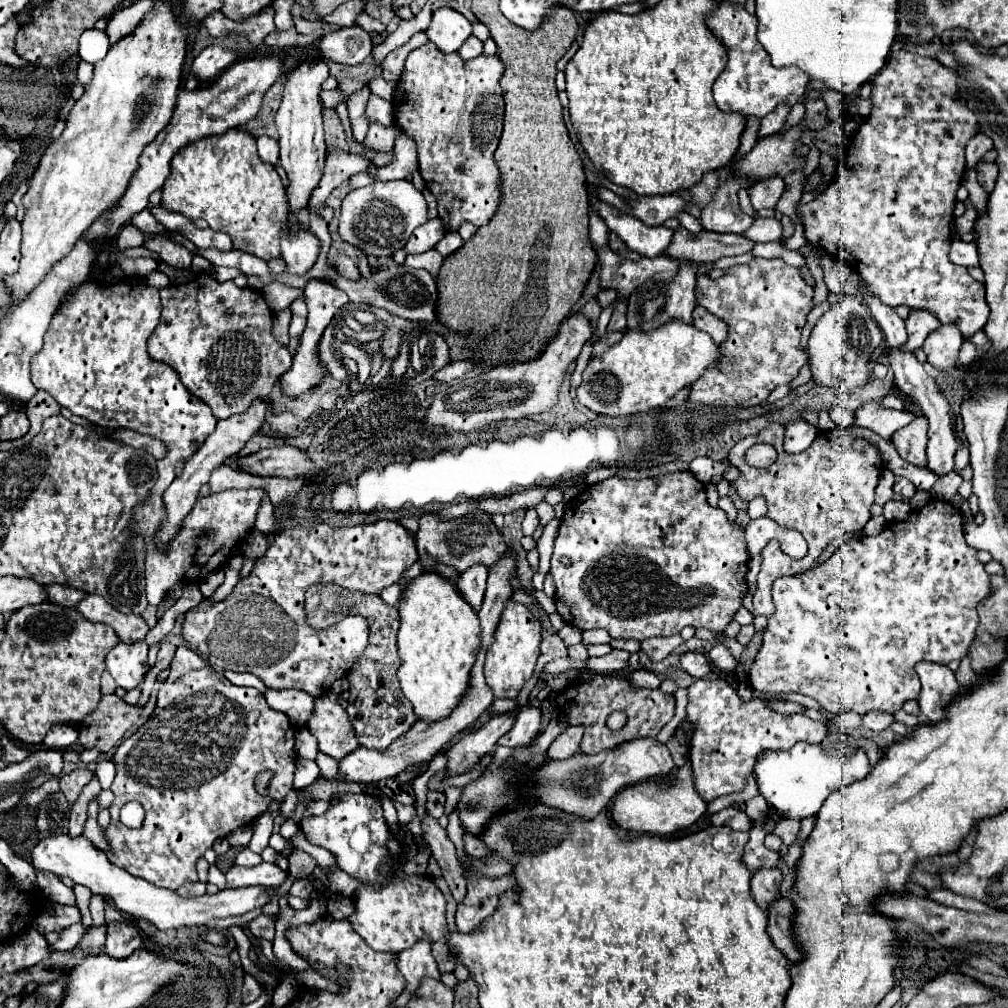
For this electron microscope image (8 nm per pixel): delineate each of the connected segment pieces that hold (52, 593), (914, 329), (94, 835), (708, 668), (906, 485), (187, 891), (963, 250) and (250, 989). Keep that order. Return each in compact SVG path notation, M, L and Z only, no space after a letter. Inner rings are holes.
M50 584L50 586L44 586L44 592L48 594L48 600L58 604L58 606L68 606L68 608L74 608L86 594L84 592L78 592L70 586L62 586L62 584Z
M912 310L910 316L906 318L906 332L908 332L908 340L906 344L902 344L902 350L912 352L916 348L922 346L922 342L926 340L926 336L936 330L940 326L940 322L936 320L936 316L932 316L926 310Z
M92 798L90 800L90 806L88 806L88 820L84 822L84 836L94 842L96 848L104 850L104 852L110 852L110 842L106 838L106 830L98 824L98 798Z
M686 652L686 654L682 654L680 668L684 672L688 672L690 676L694 676L694 678L704 678L704 676L712 674L712 670L714 670L712 662L700 652Z
M898 476L898 478L896 478L896 482L894 482L894 492L896 492L900 498L910 500L910 498L916 494L916 486L914 486L908 478Z
M190 882L190 884L184 884L176 890L180 896L202 896L206 894L206 884L204 882Z
M956 238L952 242L950 260L954 260L954 264L960 264L960 266L966 266L966 268L980 266L980 250L978 250L978 244L976 242L964 242L964 240Z
M246 974L244 976L244 986L242 986L242 1002L254 1002L262 994L264 994L264 988L258 984L258 980L252 978L250 974Z

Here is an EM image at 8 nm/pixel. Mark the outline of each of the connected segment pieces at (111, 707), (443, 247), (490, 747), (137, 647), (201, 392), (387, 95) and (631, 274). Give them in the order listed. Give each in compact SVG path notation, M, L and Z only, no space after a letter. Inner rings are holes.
M112 694L104 696L94 714L86 716L86 720L78 726L80 738L78 744L82 748L98 748L100 752L110 752L116 748L130 728L140 720L144 706L128 704L124 698Z
M452 230L452 232L448 232L438 244L436 244L436 250L442 254L442 256L448 256L448 254L452 254L452 252L456 252L458 250L458 246L462 246L462 238L460 238L460 234L456 232L456 230Z
M498 714L482 728L464 736L460 742L448 748L448 766L446 776L464 774L470 770L484 754L492 754L496 748L496 740L512 726L510 714Z
M138 640L134 644L118 642L106 656L106 670L120 688L132 690L140 684L144 672L148 670L148 644Z
M198 274L186 284L160 288L158 292L162 300L162 316L148 340L148 352L154 360L174 366L182 384L196 398L206 402L216 418L240 414L252 400L266 398L274 382L292 366L292 354L288 348L280 346L270 332L272 310L260 290L238 288L234 282L218 282L210 274Z
M380 76L380 78L372 78L372 80L370 80L370 90L372 90L372 94L382 96L384 100L392 102L394 92L396 92L396 84L398 84L398 82L388 82L388 80L384 80L384 78Z
M596 212L590 214L590 238L592 238L592 244L594 248L598 250L598 256L600 256L600 264L602 264L602 274L600 274L600 286L602 288L616 288L618 290L618 296L630 296L632 290L636 290L638 286L642 286L646 280L656 280L656 282L670 282L676 278L676 274L680 272L680 266L684 262L672 258L672 256L658 256L658 258L640 258L638 262L632 262L632 260L624 260L620 256L616 256L608 244L606 244L606 234L608 234L608 226L606 222L602 222L602 216L598 216Z

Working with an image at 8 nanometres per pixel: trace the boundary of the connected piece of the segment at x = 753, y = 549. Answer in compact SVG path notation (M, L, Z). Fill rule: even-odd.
M760 516L750 520L750 524L746 526L746 540L748 540L748 552L750 554L758 554L768 540L776 538L782 532L782 528L778 528L778 524L774 520L770 520L768 516Z

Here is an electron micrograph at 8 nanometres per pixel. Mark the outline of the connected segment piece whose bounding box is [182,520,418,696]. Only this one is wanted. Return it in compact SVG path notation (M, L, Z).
M378 520L374 524L356 524L344 528L330 528L326 522L310 526L284 528L276 534L268 552L256 560L248 578L238 580L232 594L214 606L202 604L190 610L184 620L184 640L190 648L208 658L210 666L224 672L252 672L268 688L300 688L314 696L330 690L332 682L354 666L358 656L368 646L368 622L362 616L346 616L326 630L314 630L304 620L304 592L316 582L334 582L348 590L382 592L386 586L400 580L402 572L418 558L412 534L394 520Z

